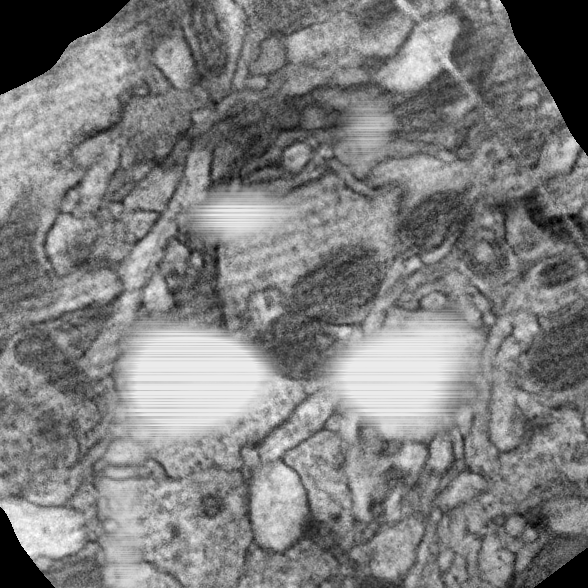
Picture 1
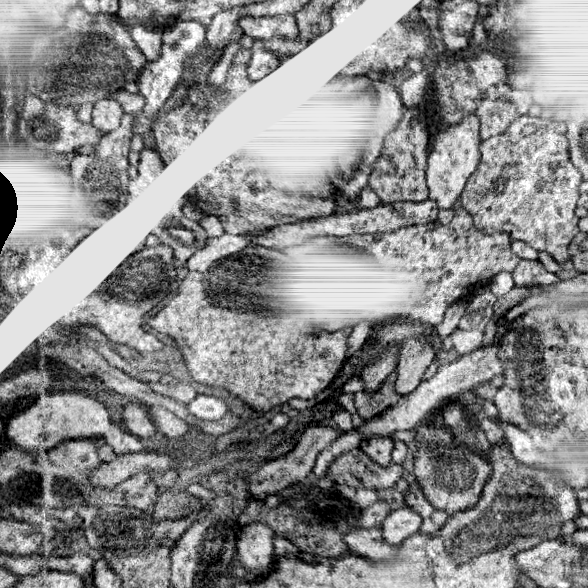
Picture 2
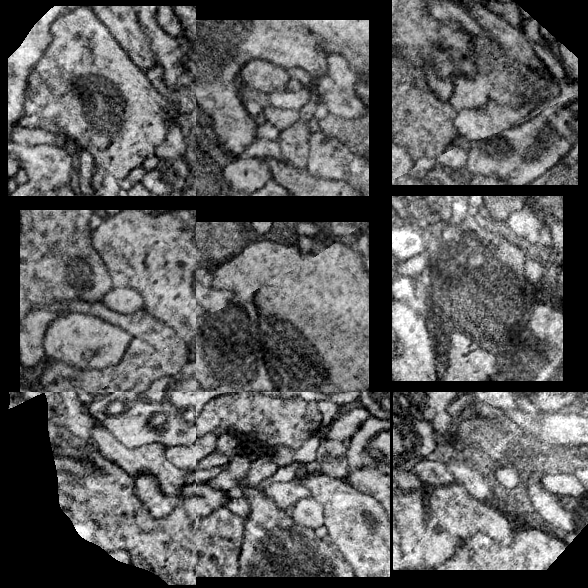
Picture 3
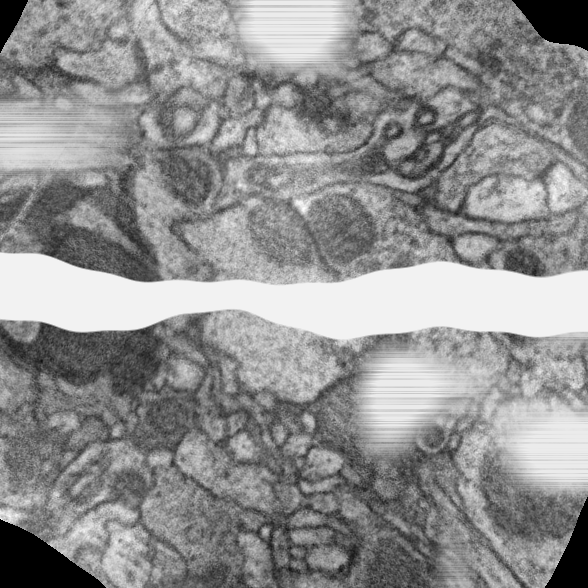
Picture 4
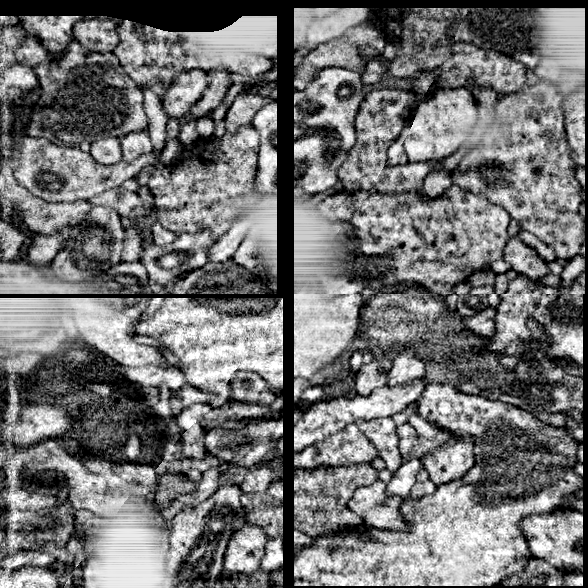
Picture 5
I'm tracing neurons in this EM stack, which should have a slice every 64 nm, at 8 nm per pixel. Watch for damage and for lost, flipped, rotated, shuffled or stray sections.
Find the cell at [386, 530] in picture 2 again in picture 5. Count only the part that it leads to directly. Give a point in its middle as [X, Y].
[400, 484]

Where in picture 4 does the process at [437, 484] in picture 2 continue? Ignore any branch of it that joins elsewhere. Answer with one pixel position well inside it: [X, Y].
[331, 560]

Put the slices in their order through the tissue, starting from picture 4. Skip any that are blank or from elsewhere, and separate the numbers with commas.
4, 3, 5, 1, 2

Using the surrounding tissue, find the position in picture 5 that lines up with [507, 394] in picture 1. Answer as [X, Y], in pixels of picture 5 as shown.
[157, 115]

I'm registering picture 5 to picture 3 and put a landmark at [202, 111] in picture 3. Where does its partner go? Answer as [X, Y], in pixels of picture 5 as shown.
[476, 398]

